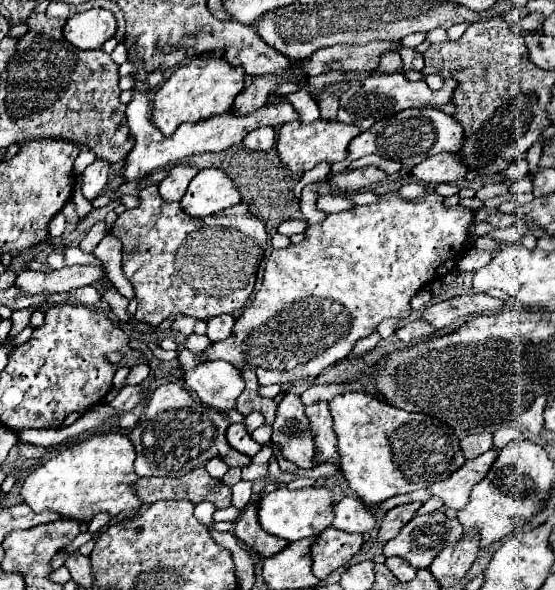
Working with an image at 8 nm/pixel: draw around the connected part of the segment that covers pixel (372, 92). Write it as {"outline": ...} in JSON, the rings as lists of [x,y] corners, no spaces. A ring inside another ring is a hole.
{"outline":[[[403,73],[381,75],[381,77],[369,75],[365,81],[349,87],[341,95],[341,115],[337,115],[337,119],[343,123],[349,123],[349,125],[357,125],[357,127],[361,127],[361,131],[365,131],[373,123],[377,123],[397,111],[409,109],[409,107],[441,109],[443,105],[451,103],[451,95],[453,95],[455,87],[457,87],[455,79],[445,79],[443,87],[439,91],[431,91],[425,81],[407,81],[407,77]]]}

